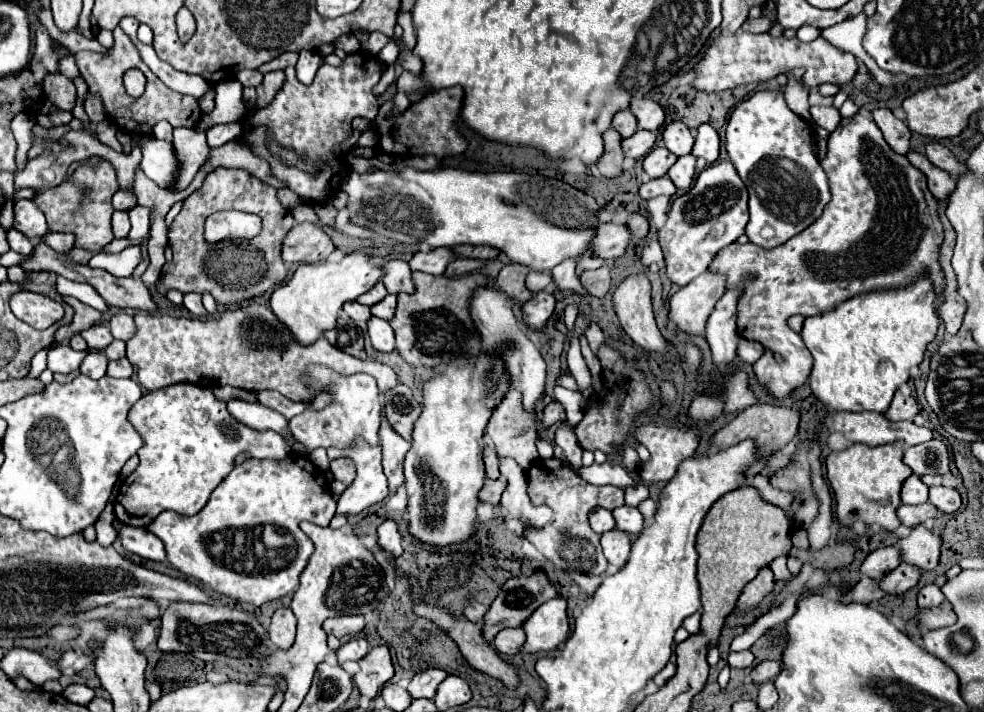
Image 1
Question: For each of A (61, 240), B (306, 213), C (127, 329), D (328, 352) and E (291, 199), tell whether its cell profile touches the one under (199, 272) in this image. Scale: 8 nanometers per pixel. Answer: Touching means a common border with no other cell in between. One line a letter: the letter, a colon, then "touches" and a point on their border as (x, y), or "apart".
A: apart
B: touches (292, 217)
C: apart
D: touches (242, 304)
E: touches (280, 202)

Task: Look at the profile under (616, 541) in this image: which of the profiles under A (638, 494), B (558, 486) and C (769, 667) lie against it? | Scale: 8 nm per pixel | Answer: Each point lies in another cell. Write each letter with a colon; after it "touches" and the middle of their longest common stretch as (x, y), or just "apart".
A: apart
B: touches (603, 553)
C: apart

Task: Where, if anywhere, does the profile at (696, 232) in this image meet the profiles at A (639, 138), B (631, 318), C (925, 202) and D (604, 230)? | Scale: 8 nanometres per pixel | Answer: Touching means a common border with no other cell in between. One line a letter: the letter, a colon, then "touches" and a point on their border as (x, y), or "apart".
A: apart
B: apart
C: touches (718, 252)
D: apart

